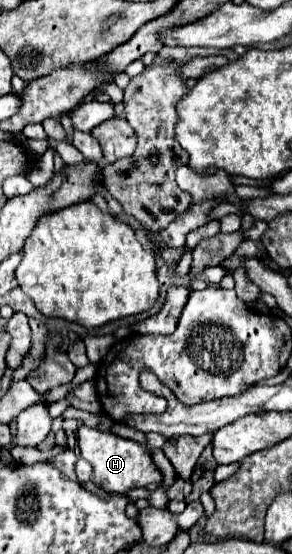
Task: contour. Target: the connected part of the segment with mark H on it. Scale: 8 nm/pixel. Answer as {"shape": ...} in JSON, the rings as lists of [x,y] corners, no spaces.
{"shape":[[[82,425],[78,429],[78,447],[82,451],[82,457],[94,467],[92,481],[108,493],[126,493],[134,487],[146,487],[150,483],[162,481],[162,473],[152,461],[150,449],[142,443],[122,439],[114,433],[106,433],[106,431],[98,431]]]}

